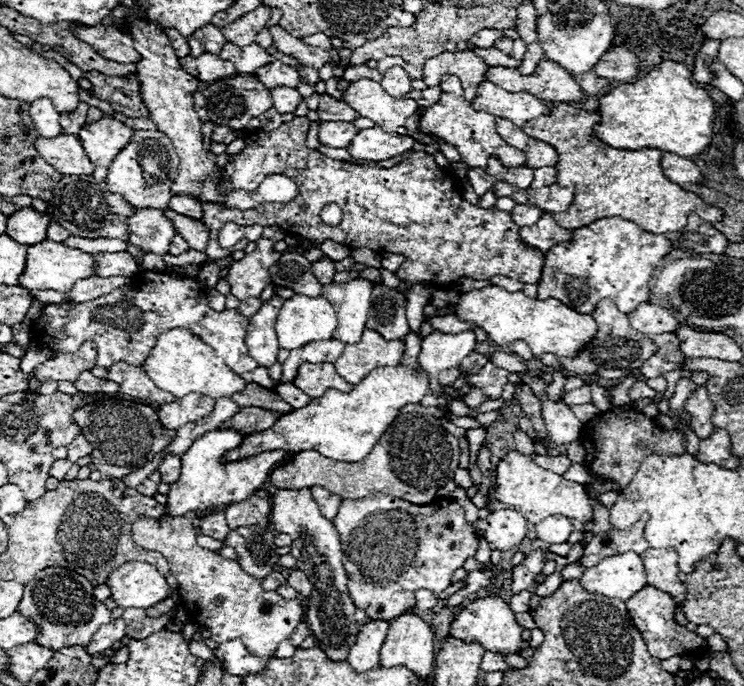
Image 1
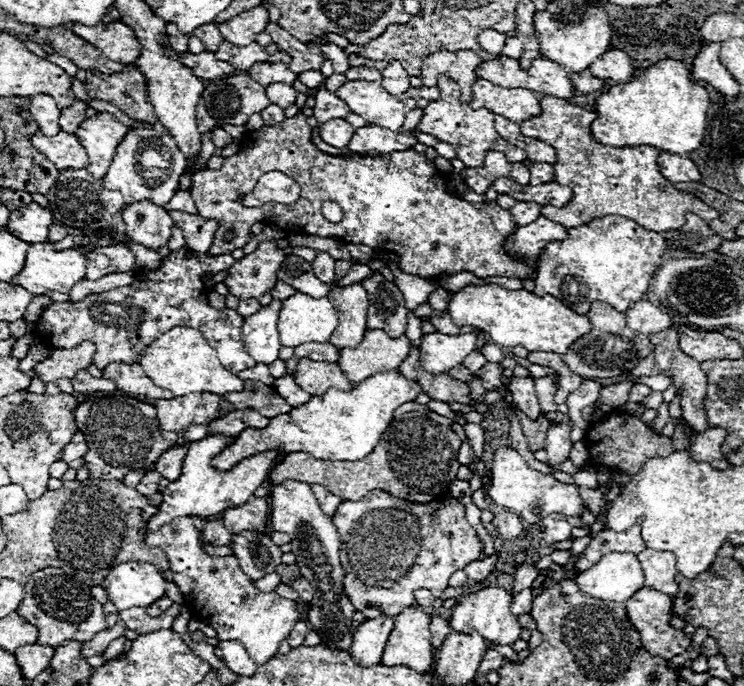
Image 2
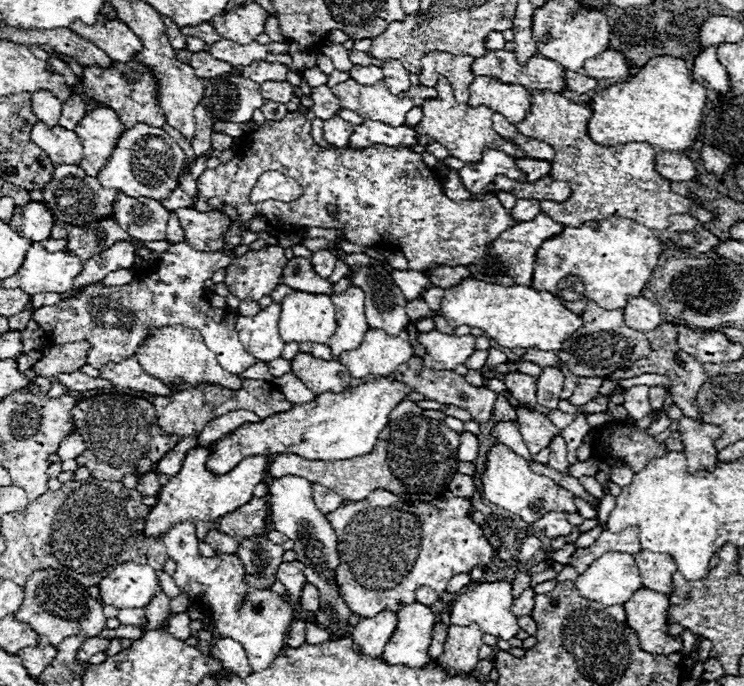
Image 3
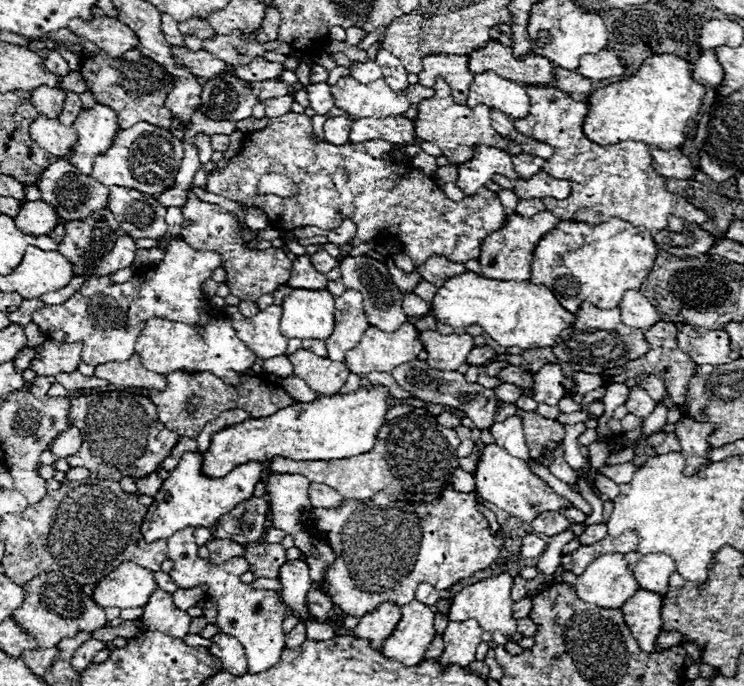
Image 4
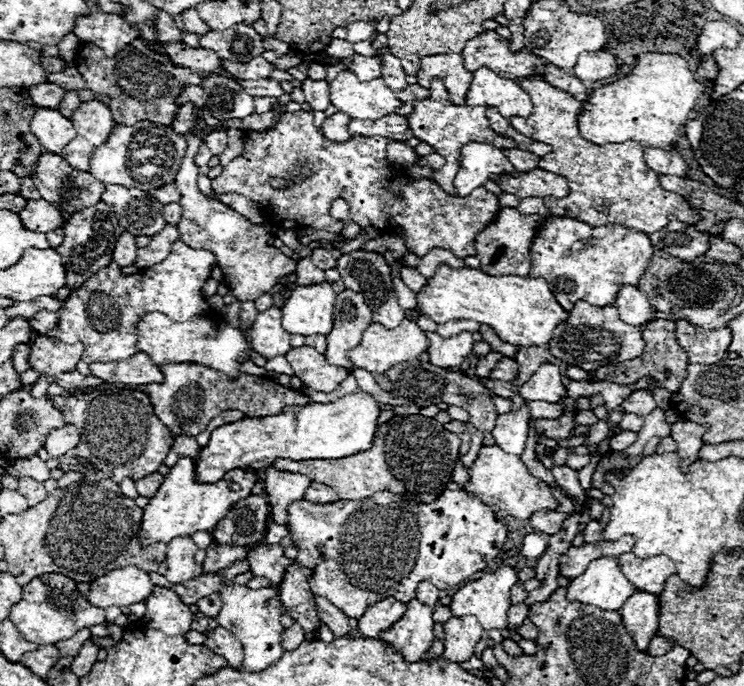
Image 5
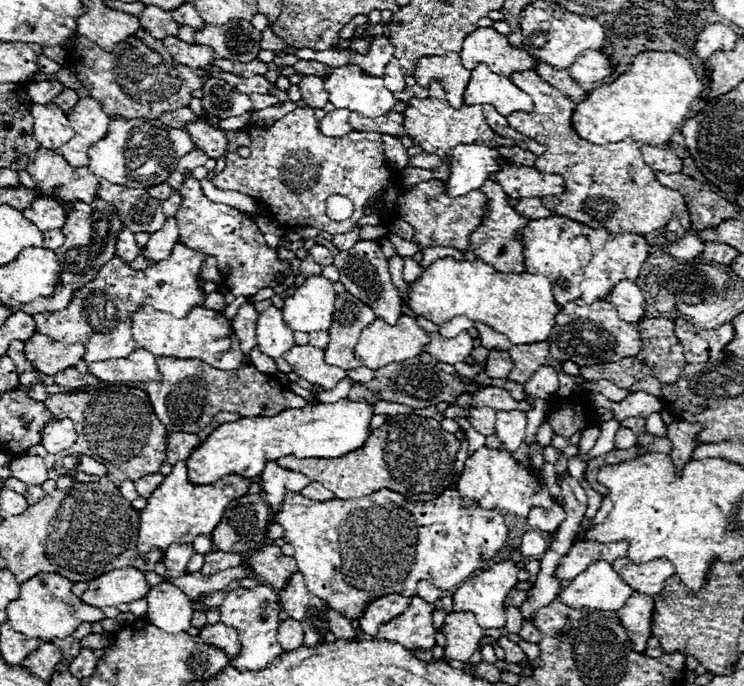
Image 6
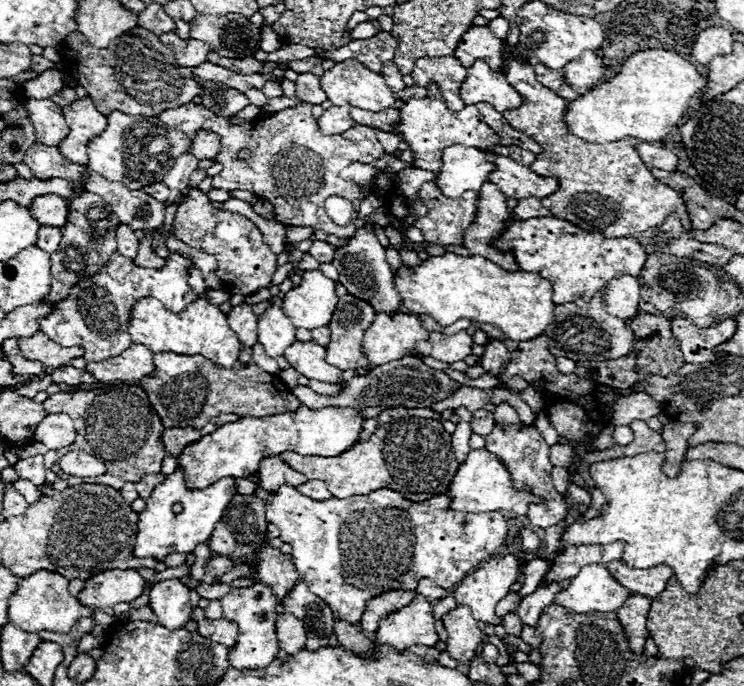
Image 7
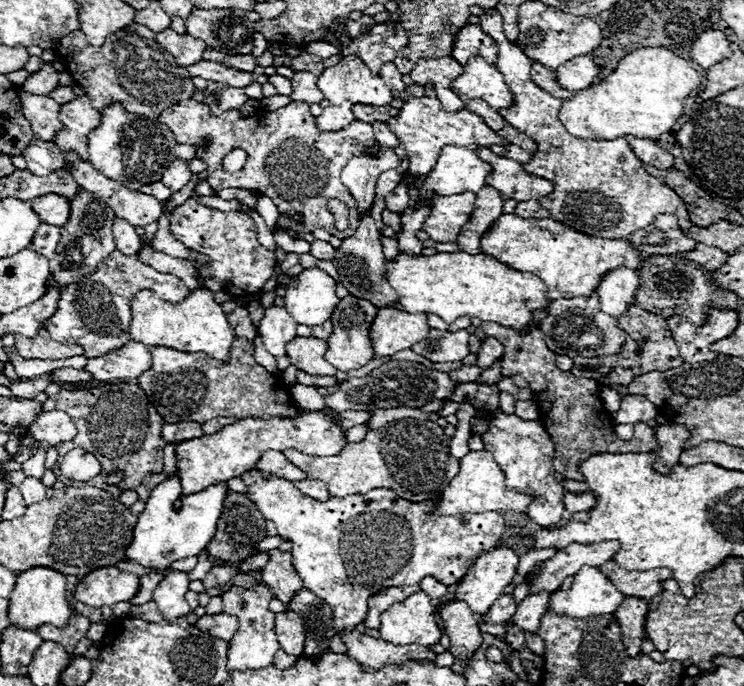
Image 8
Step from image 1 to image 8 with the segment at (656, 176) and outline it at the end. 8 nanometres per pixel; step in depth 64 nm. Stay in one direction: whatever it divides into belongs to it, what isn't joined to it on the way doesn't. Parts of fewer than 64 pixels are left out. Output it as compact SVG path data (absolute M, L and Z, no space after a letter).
M488 10L480 16L482 30L494 36L494 42L498 44L496 68L504 74L504 80L506 84L510 84L510 90L516 98L516 104L512 108L504 108L498 112L502 118L506 118L508 124L538 142L538 152L524 168L530 174L554 182L554 192L546 198L540 198L540 204L550 210L552 218L588 236L604 238L628 238L636 230L650 226L656 214L676 214L680 228L690 228L692 222L680 196L644 170L644 164L638 160L624 138L606 142L580 140L572 134L562 136L566 132L566 128L558 120L562 100L554 98L532 82L530 58L526 58L518 46L508 42L502 24L504 22L498 10Z

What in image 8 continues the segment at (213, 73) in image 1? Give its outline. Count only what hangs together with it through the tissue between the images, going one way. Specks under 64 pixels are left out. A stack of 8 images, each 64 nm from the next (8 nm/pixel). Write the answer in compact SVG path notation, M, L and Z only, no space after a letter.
M168 28L166 32L156 34L156 40L176 58L176 64L184 66L184 68L200 62L202 52L206 50L206 44L202 44L202 40L196 40L188 34L180 36L172 28Z

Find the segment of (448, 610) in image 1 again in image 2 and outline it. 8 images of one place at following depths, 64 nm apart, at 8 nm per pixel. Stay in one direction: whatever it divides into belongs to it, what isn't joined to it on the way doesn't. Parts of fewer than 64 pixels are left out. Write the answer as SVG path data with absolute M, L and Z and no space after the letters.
M432 616L432 622L430 622L430 632L432 632L432 644L434 648L440 648L442 642L446 640L446 636L452 632L448 620L444 616Z

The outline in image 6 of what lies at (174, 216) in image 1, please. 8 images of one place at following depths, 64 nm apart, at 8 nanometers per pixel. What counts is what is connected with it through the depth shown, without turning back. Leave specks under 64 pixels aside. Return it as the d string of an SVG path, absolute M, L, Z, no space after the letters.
M186 172L184 184L180 186L180 196L182 206L176 214L176 222L180 228L180 242L186 244L188 248L202 250L210 256L218 256L218 270L226 278L224 284L230 292L234 292L234 296L250 298L258 294L258 290L270 288L274 278L290 268L290 262L278 258L278 250L270 248L264 242L264 234L246 214L226 204L216 204L208 200L202 194L200 184L192 176L192 172Z

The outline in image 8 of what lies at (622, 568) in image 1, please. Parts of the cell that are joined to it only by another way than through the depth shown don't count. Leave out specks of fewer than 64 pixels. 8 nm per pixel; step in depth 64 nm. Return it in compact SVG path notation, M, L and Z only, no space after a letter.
M582 568L568 590L552 592L550 610L570 616L570 618L588 618L612 614L622 602L624 594L606 578L600 568Z

